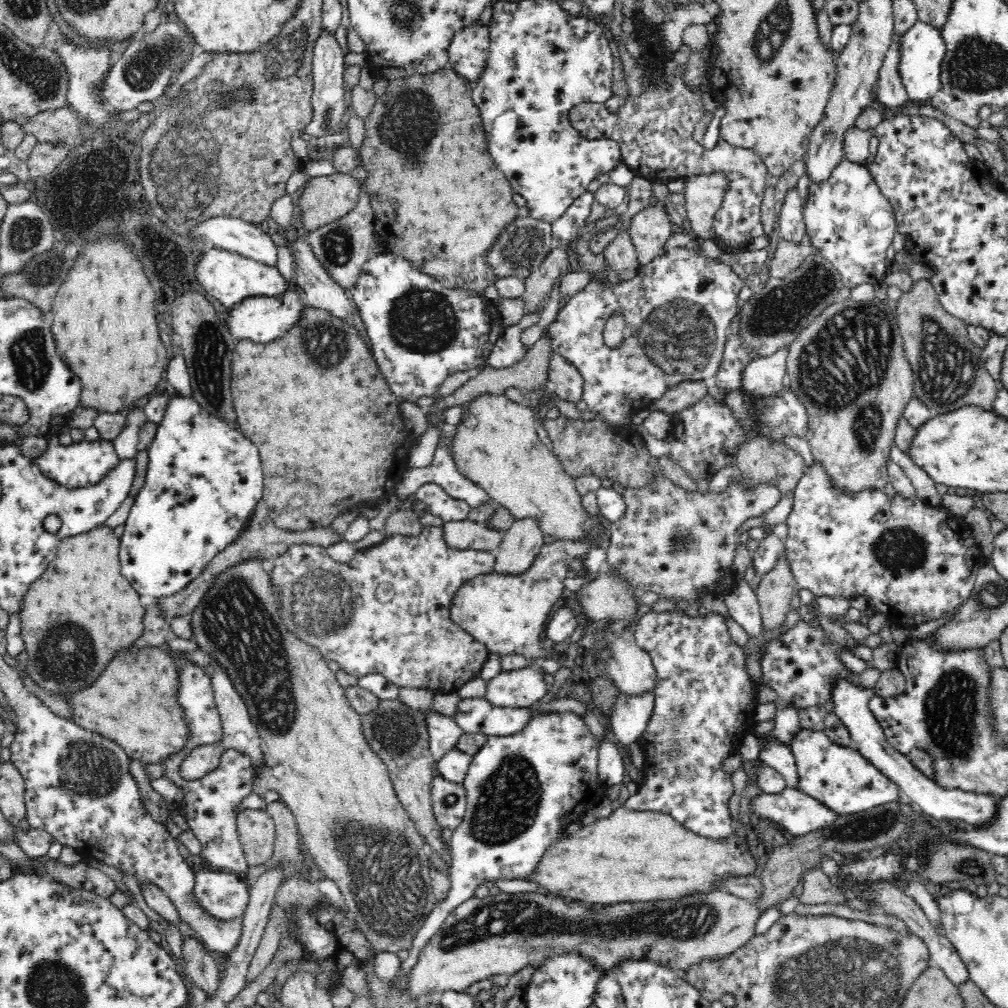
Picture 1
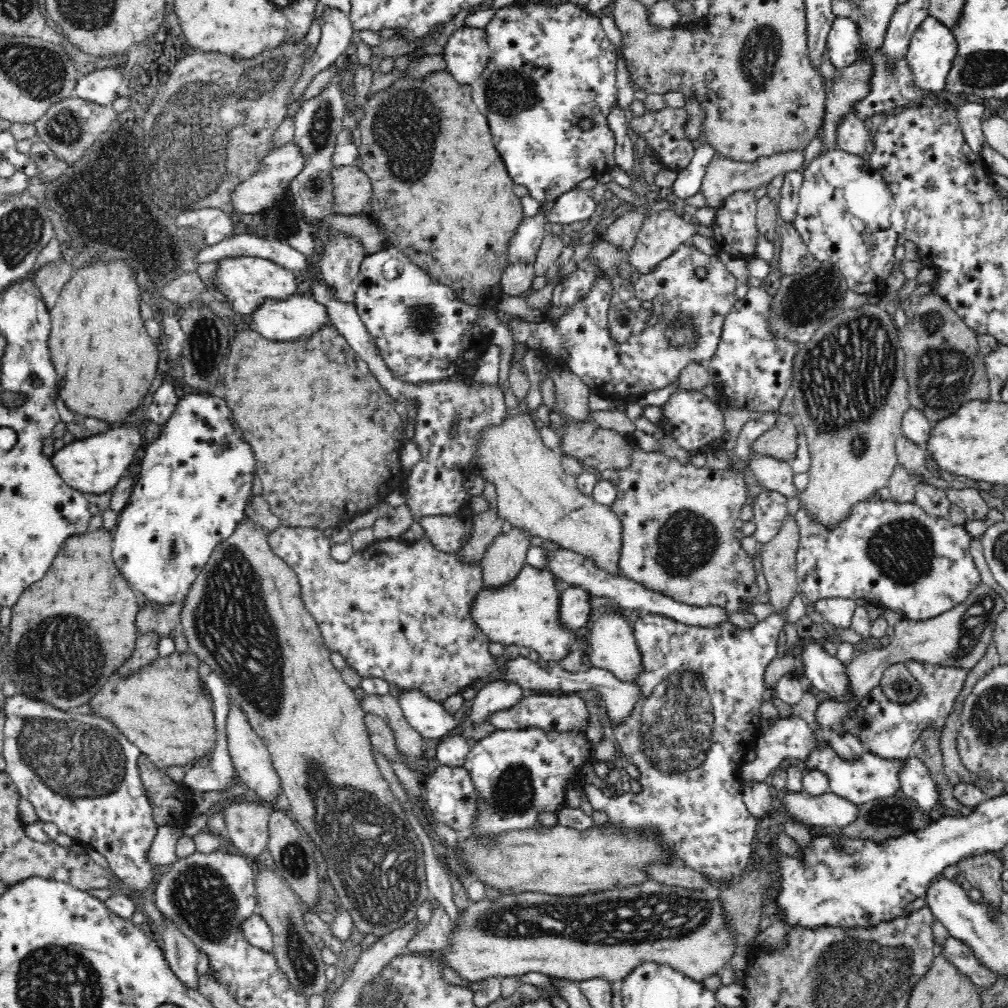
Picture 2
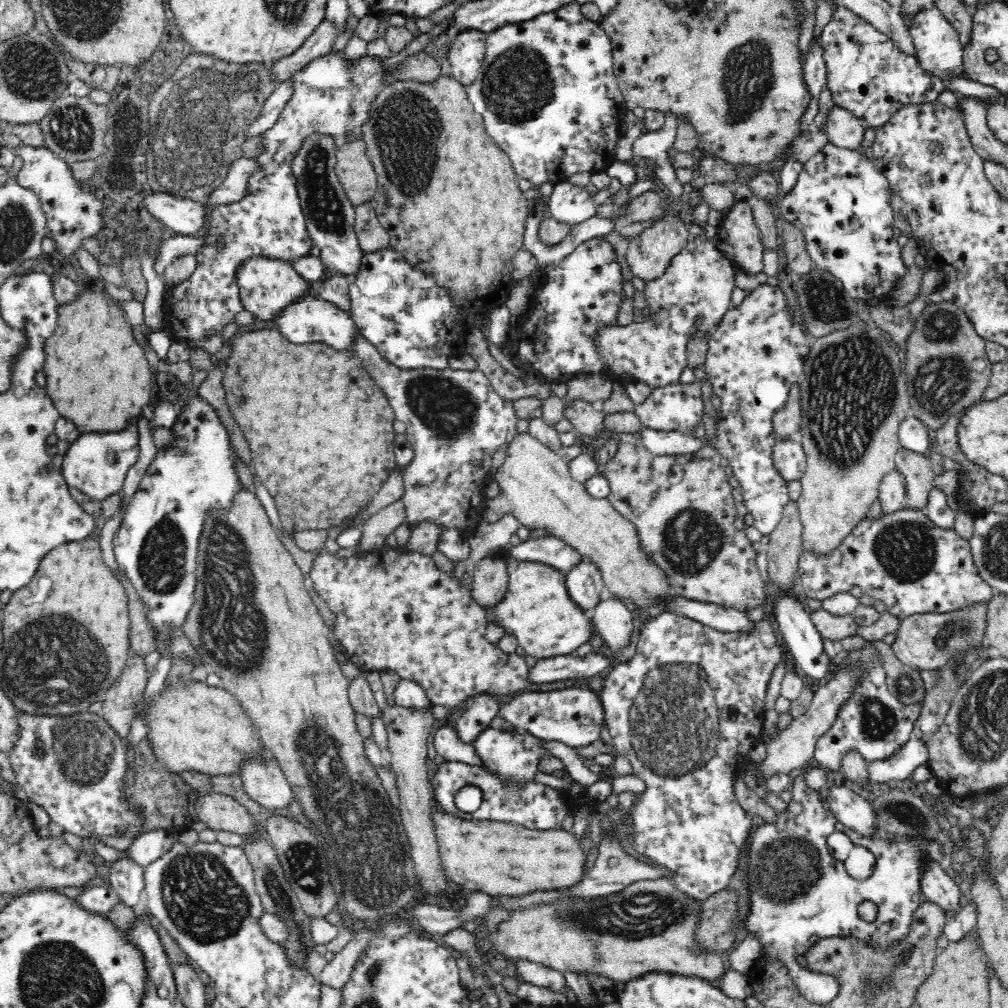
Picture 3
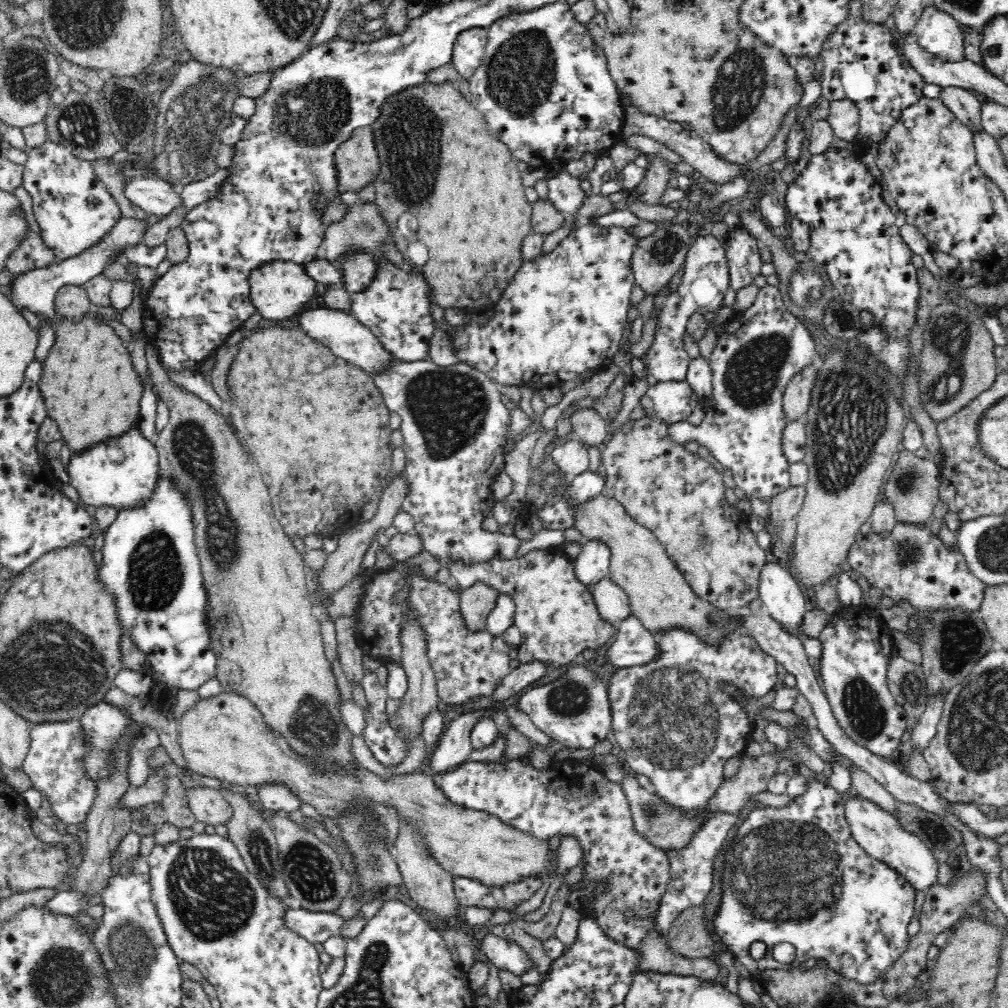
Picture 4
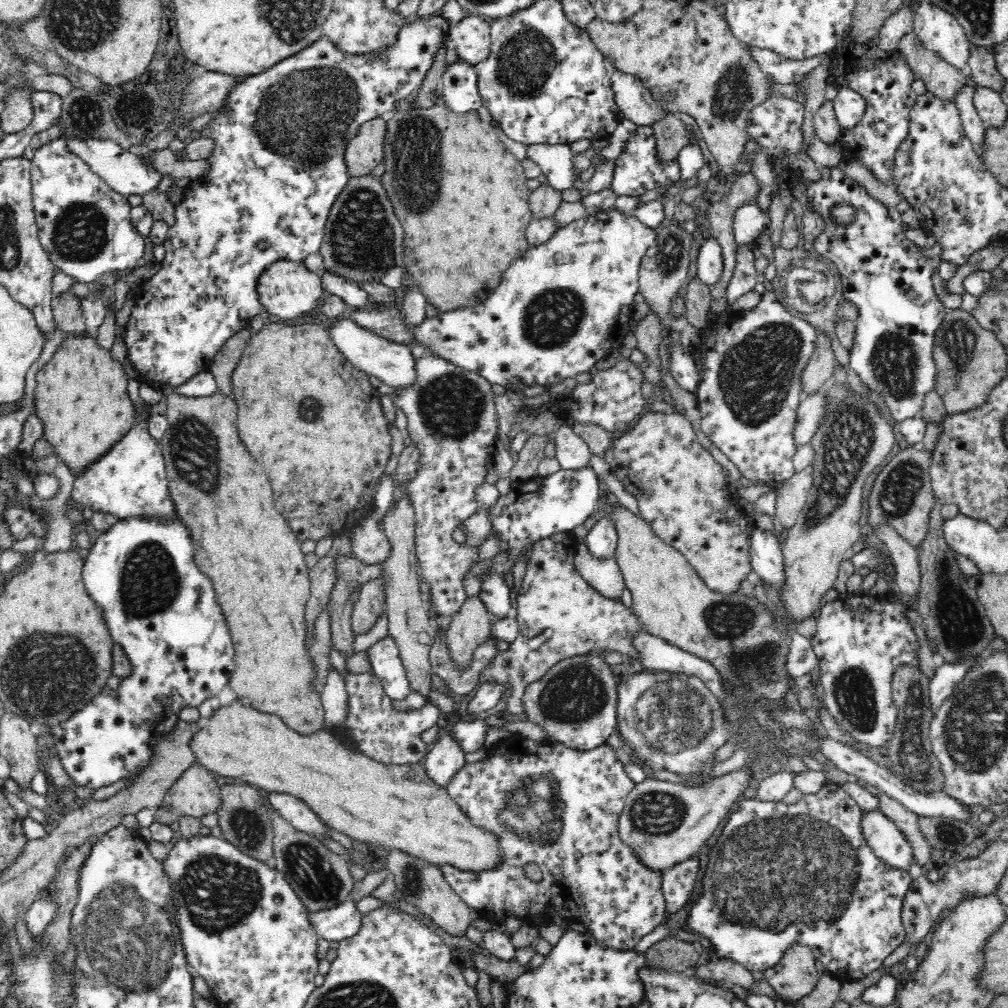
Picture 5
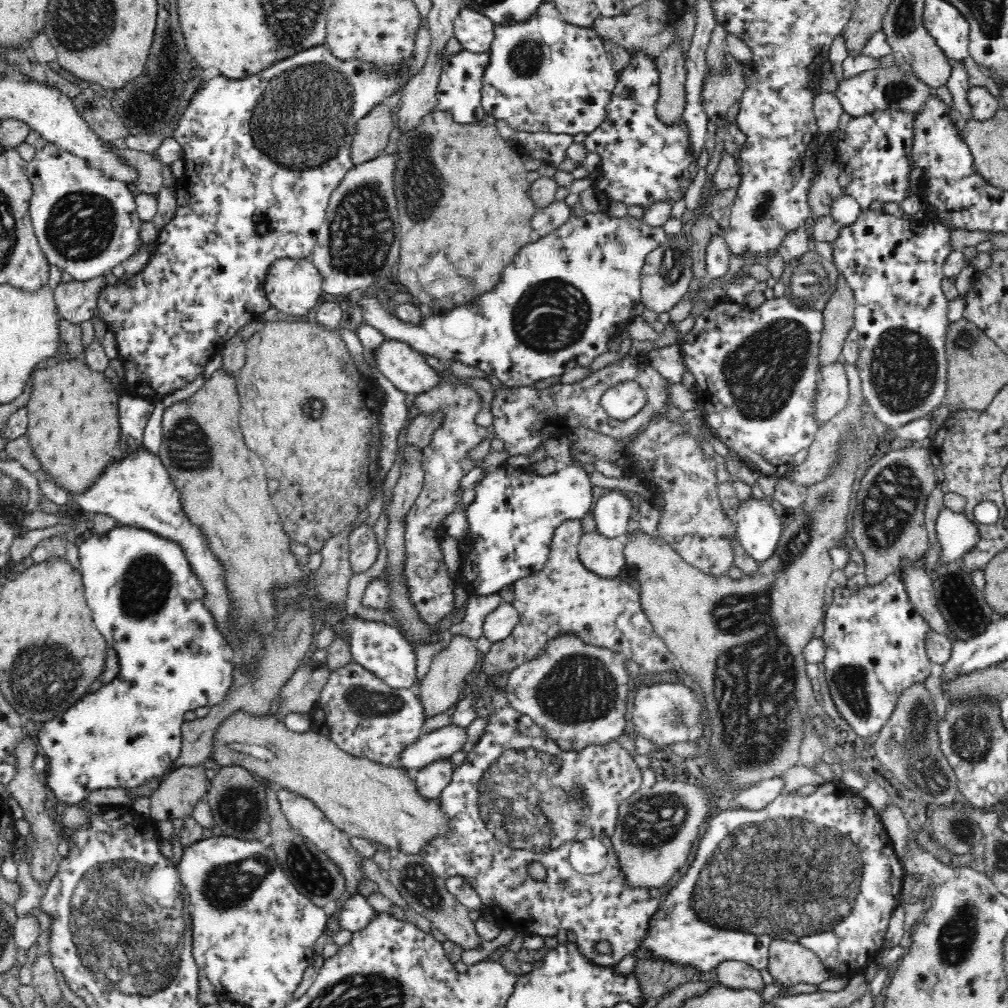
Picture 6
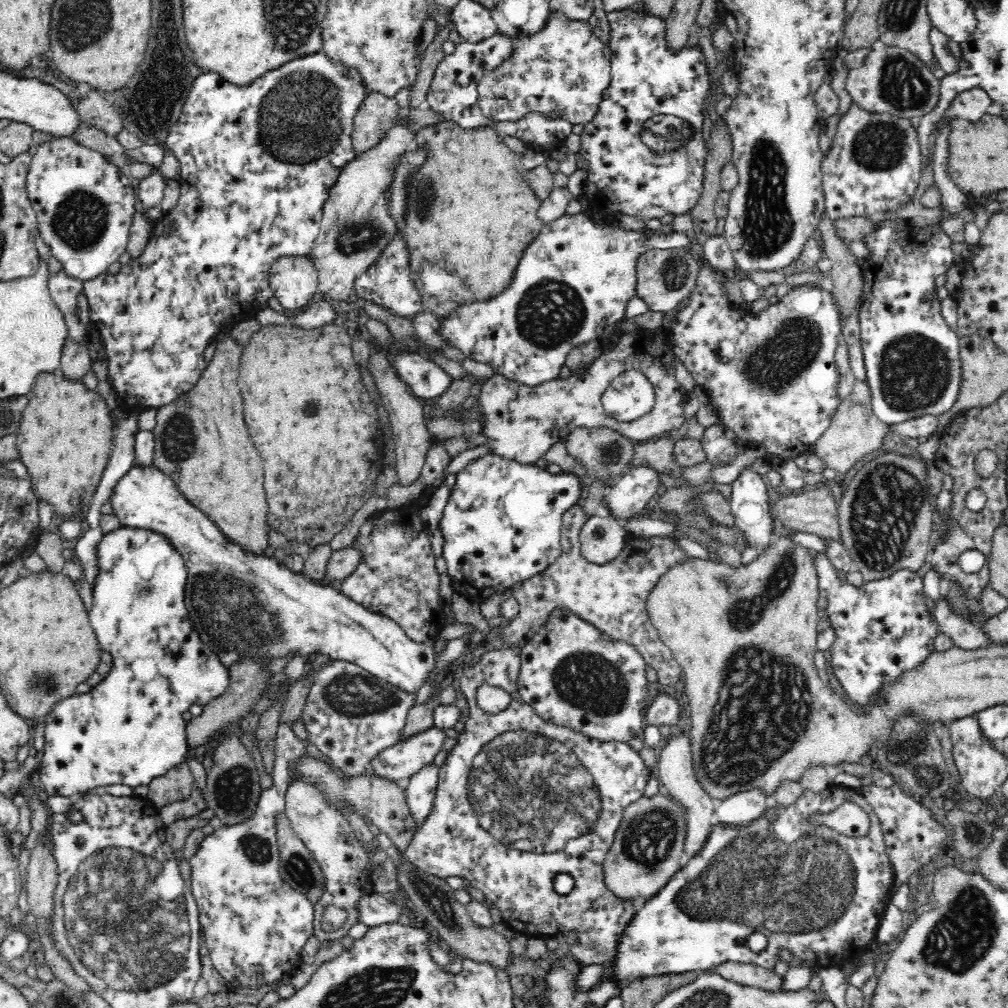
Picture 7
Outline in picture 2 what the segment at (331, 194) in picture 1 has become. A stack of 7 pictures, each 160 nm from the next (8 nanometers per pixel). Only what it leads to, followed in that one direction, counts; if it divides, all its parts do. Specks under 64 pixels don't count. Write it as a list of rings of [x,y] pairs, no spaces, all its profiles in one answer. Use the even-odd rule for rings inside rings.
[[[353,163],[335,166],[332,170],[332,185],[336,197],[334,210],[337,214],[354,215],[368,209],[373,188],[366,171]]]

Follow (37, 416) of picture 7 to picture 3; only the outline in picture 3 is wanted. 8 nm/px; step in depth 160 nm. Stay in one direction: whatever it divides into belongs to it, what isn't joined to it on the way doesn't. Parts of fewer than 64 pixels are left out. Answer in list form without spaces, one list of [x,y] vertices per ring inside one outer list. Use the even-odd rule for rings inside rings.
[[[93,289],[78,294],[70,304],[58,308],[58,320],[54,332],[44,341],[44,374],[47,395],[52,398],[60,416],[68,418],[80,435],[92,432],[116,433],[126,428],[142,413],[152,390],[152,372],[144,356],[144,350],[134,342],[122,306],[110,299],[104,291]]]

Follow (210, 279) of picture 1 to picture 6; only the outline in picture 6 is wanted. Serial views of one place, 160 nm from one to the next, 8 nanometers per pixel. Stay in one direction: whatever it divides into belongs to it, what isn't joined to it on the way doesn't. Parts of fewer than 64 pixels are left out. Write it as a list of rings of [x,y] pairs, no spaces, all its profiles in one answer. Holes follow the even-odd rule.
[[[286,257],[274,262],[268,269],[264,288],[271,306],[284,314],[305,319],[321,301],[321,274],[310,258]]]

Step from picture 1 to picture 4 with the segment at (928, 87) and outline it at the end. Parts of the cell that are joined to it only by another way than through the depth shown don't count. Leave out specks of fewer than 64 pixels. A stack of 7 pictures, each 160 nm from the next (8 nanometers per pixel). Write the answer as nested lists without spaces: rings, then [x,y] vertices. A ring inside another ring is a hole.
[[[933,4],[925,6],[922,14],[914,26],[913,35],[918,46],[931,55],[939,58],[942,62],[960,62],[965,59],[964,31],[963,26],[951,15],[943,10],[938,10]]]

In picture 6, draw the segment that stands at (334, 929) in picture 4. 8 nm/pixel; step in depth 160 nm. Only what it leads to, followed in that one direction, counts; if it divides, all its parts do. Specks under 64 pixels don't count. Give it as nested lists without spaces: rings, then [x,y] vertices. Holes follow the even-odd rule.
[[[360,894],[346,900],[344,906],[336,912],[340,923],[342,923],[342,929],[352,933],[366,928],[378,914],[376,909],[370,906],[366,897]]]

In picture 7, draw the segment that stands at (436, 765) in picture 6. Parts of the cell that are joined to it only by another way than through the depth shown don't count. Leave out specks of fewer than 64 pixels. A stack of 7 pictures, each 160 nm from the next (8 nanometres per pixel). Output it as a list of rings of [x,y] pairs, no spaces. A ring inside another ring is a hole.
[[[430,764],[408,777],[408,786],[403,791],[406,806],[416,828],[420,828],[426,822],[426,818],[433,807],[438,771],[438,766]]]

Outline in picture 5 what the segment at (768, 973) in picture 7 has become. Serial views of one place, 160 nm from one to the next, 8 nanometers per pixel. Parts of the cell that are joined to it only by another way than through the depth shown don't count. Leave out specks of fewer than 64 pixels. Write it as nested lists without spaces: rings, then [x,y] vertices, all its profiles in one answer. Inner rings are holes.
[[[709,960],[704,964],[699,964],[690,972],[693,971],[695,971],[695,976],[700,976],[700,978],[712,978],[712,980],[723,982],[723,984],[732,983],[742,988],[751,987],[755,981],[751,970],[732,960]]]

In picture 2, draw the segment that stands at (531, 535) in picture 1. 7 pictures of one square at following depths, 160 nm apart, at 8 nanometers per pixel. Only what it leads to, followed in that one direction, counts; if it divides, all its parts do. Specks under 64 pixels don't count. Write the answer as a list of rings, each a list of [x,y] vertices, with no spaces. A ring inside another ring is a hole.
[[[512,527],[508,531],[508,534],[502,533],[492,541],[492,544],[484,553],[484,558],[478,562],[484,590],[500,589],[511,584],[511,581],[516,578],[520,570],[526,565],[526,553],[528,548],[530,548],[530,539],[528,539],[528,536],[523,530]]]

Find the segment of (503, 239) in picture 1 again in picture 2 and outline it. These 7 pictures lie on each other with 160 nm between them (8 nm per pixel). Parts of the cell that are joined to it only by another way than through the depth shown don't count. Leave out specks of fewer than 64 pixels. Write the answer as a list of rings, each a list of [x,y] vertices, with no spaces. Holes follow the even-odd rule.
[[[544,199],[539,203],[538,214],[526,216],[514,234],[508,250],[508,262],[524,261],[534,264],[541,240],[546,235],[545,224],[554,206],[554,201]]]

